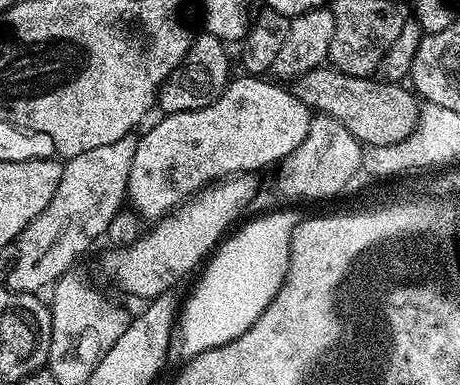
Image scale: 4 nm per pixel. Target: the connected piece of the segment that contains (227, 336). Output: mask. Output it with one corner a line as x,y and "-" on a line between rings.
291,209
273,211
243,226
235,235
230,234
210,256
202,268
202,275
194,287
184,307
182,304
177,325
177,335
181,337
179,353
185,361
190,361
210,348
223,347
248,331
257,317
268,307
276,296
288,271
291,260
291,239
297,224
303,220
302,213

